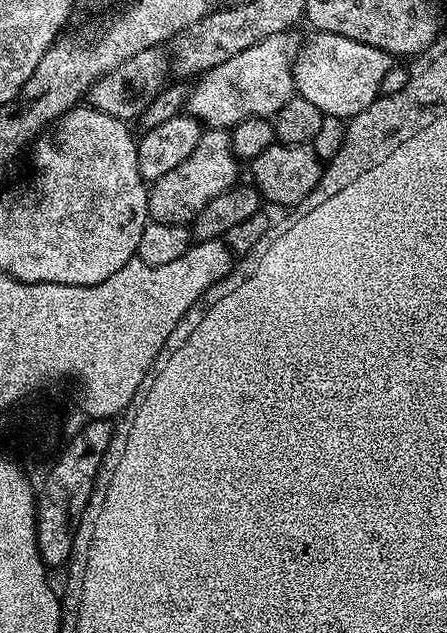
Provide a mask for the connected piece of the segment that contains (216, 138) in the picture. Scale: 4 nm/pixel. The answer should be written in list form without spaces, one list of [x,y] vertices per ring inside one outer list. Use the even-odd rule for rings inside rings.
[[[209,127],[201,131],[198,138],[198,146],[194,146],[190,158],[182,158],[174,170],[169,170],[167,174],[162,174],[162,178],[151,181],[148,189],[148,214],[155,223],[158,224],[182,224],[187,225],[210,202],[210,198],[218,198],[227,188],[233,187],[237,183],[236,167],[238,161],[232,149],[232,133],[228,128]]]

